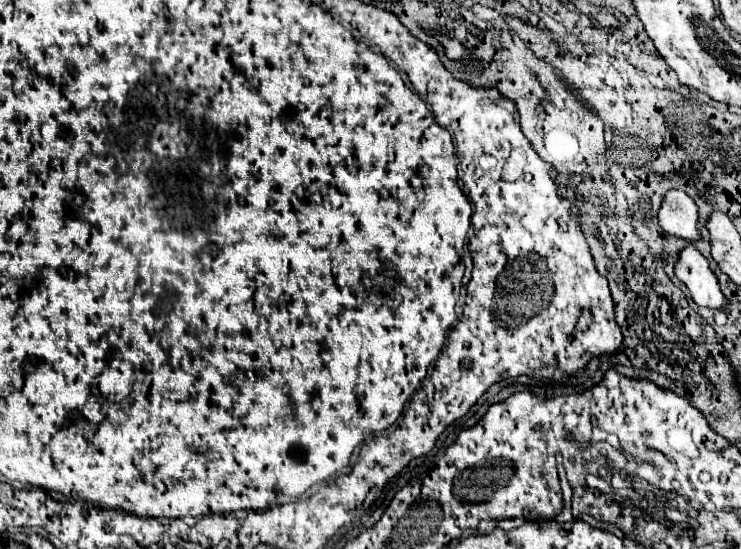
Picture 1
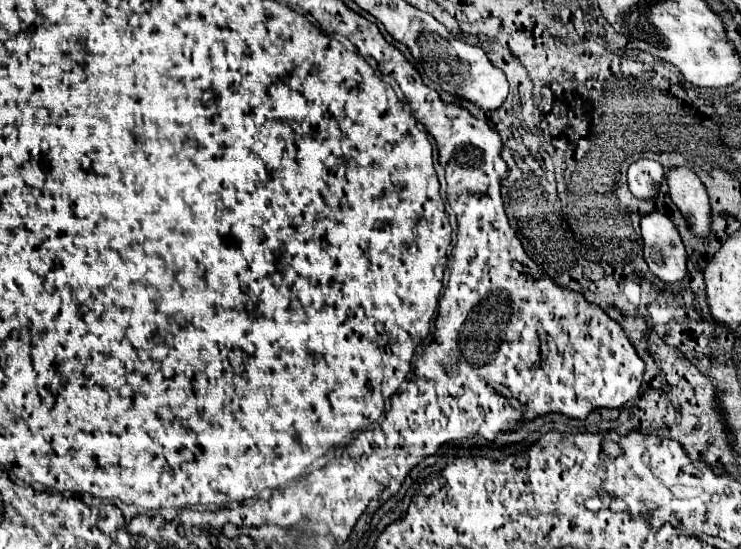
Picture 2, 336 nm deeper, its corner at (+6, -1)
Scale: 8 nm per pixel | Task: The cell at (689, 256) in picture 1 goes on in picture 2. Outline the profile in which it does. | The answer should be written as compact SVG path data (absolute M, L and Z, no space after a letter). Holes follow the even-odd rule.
M657 209L645 213L641 217L641 237L649 271L663 283L681 281L687 271L687 255L673 221Z

